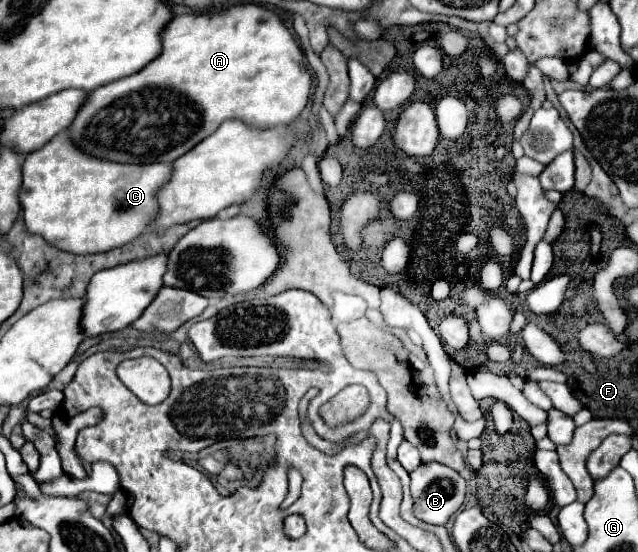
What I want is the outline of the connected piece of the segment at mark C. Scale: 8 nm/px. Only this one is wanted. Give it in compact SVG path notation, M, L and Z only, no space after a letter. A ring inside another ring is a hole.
M69 132L57 134L43 148L31 152L23 164L23 188L19 200L23 206L23 218L31 234L41 234L49 244L73 252L73 254L99 254L139 238L153 222L157 214L157 190L165 186L171 178L173 166L141 164L125 166L123 162L105 162L101 158L89 158L81 154L73 142L69 142Z

